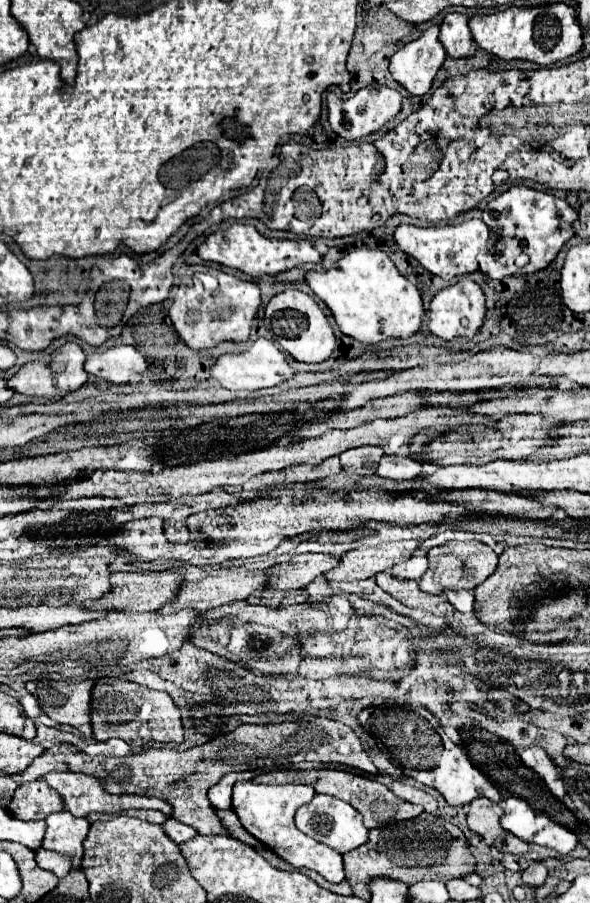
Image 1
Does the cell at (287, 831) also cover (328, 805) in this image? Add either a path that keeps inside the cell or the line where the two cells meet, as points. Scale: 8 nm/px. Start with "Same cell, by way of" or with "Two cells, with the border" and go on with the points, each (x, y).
Two cells, with the border (316, 793), (311, 802), (301, 806), (296, 811), (294, 821), (295, 826), (303, 834), (321, 843)

